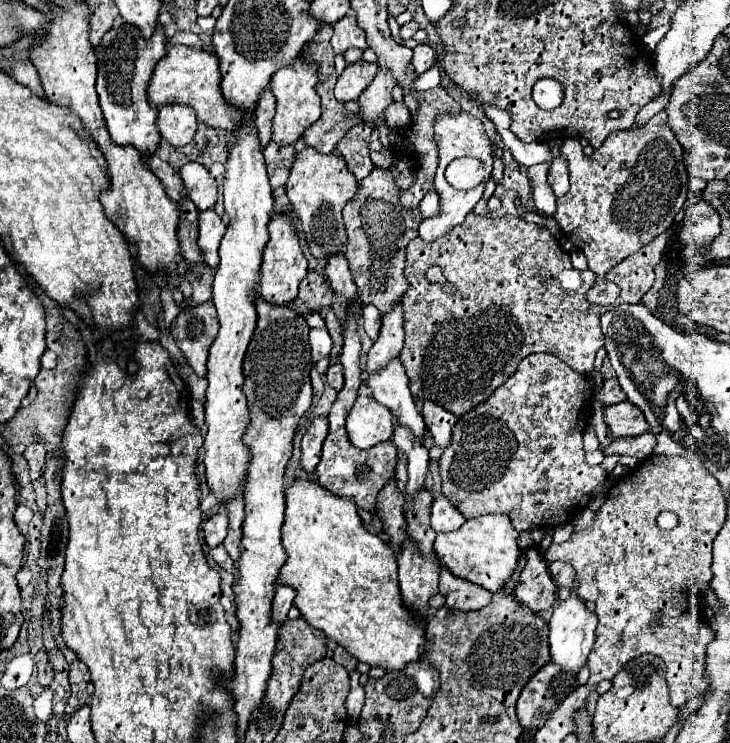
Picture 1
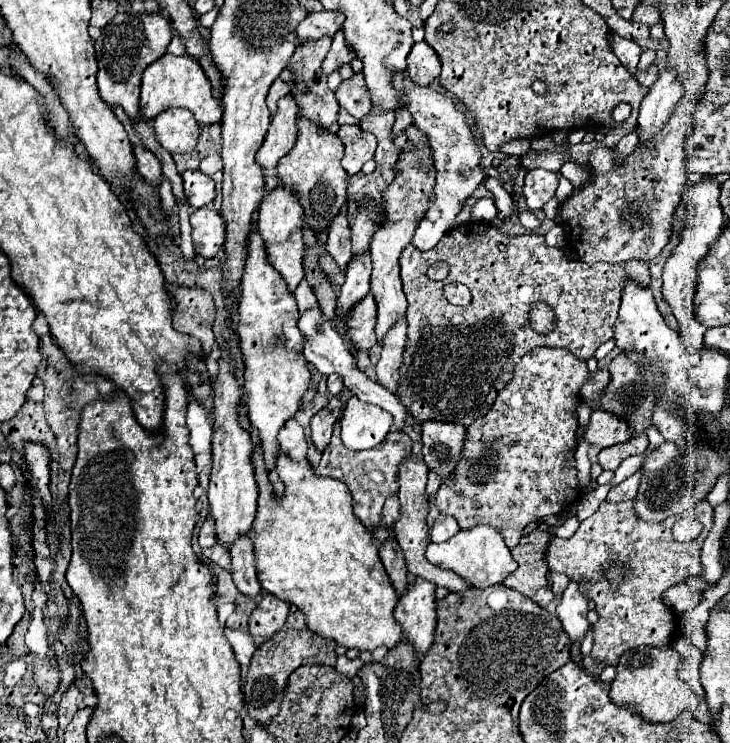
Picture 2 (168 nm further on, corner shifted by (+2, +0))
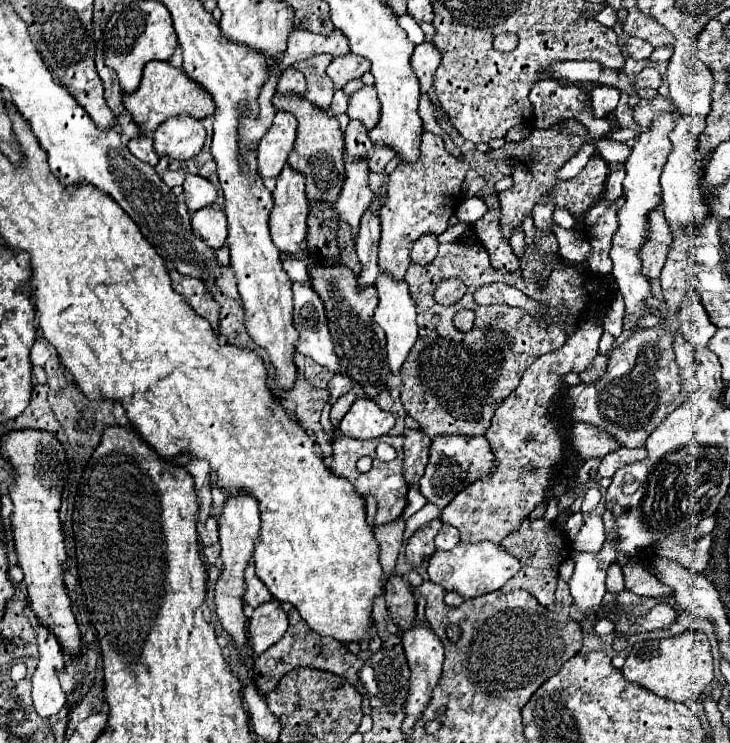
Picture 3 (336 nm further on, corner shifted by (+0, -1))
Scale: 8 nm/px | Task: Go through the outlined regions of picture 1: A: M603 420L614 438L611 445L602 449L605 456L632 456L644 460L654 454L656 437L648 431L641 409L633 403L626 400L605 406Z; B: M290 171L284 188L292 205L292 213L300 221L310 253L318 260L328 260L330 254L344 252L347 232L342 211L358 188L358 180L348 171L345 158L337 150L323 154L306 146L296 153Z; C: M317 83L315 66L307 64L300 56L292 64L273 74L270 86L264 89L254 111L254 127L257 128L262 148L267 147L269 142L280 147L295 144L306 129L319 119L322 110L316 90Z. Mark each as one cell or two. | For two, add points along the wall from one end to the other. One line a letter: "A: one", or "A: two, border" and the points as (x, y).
A: two, border (647, 431), (637, 436), (614, 439)
B: one
C: two, border (270, 86), (276, 100), (275, 111), (271, 121), (271, 141)

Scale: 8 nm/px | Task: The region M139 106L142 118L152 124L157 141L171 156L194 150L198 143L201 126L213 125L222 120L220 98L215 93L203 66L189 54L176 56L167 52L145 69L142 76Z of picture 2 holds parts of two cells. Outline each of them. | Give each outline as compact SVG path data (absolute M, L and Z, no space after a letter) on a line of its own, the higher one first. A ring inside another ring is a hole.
M165 53L145 69L140 89L140 111L146 121L152 121L159 113L171 108L191 111L200 126L209 126L222 120L222 105L215 93L203 66L191 55L172 55Z
M167 109L150 123L157 141L171 156L188 153L198 143L201 126L188 109Z

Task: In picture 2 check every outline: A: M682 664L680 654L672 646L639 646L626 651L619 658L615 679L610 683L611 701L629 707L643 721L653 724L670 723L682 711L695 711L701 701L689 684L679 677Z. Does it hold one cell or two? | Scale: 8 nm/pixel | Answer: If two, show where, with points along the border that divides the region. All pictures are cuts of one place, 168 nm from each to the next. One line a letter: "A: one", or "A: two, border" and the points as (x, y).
A: one

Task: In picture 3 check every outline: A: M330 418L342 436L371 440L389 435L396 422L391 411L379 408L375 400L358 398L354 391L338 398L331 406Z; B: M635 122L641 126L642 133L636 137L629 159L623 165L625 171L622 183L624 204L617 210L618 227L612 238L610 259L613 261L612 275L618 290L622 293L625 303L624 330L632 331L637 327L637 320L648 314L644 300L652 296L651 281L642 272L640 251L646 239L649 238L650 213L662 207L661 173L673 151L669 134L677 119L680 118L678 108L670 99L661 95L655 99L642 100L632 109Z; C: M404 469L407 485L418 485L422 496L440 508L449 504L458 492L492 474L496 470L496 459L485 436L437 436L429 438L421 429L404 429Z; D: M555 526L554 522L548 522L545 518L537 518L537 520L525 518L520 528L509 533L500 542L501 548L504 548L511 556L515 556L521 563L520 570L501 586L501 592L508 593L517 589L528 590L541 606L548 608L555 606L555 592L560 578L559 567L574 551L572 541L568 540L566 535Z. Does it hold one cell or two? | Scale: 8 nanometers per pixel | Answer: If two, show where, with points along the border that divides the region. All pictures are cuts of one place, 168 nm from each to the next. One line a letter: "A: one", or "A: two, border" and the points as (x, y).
A: two, border (357, 398), (342, 416), (337, 428)
B: two, border (679, 115), (676, 112), (660, 112), (653, 119), (649, 127), (642, 130)
C: two, border (432, 438), (428, 462), (417, 482), (418, 484)
D: one

